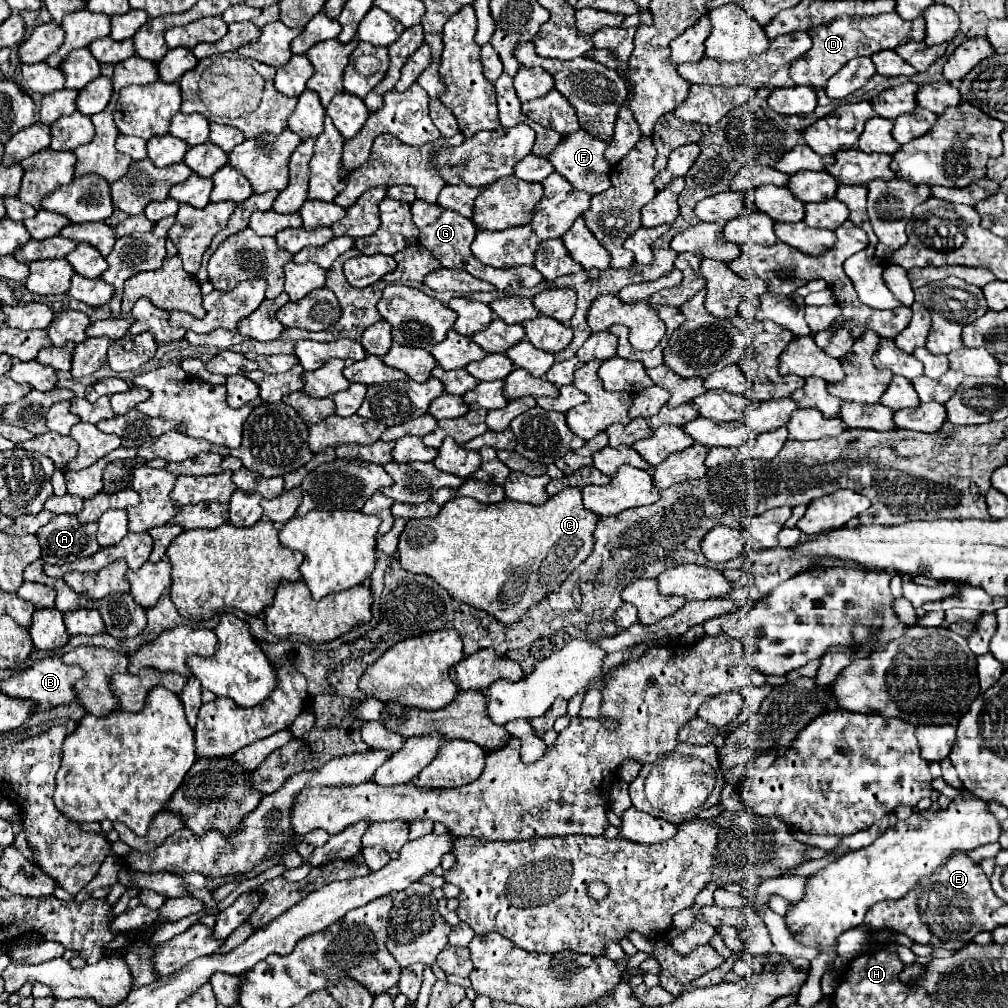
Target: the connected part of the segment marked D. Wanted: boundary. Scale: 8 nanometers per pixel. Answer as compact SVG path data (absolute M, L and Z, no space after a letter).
M878 14L878 16L836 16L834 20L808 28L812 38L812 48L790 64L790 78L794 84L806 84L812 88L826 88L828 78L834 76L846 62L856 56L872 56L874 52L896 48L902 42L922 42L924 22L920 18L906 22L898 14Z

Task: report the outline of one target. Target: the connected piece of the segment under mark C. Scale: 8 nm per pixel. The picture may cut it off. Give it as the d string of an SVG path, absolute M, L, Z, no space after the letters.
M564 488L542 506L512 500L486 506L474 498L454 498L436 518L408 520L400 536L398 560L408 572L432 576L454 600L486 608L490 616L510 624L590 556L596 522L598 516L582 506L578 488Z

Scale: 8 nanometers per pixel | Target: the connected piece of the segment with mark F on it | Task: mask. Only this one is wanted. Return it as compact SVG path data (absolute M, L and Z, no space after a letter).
M576 130L568 136L564 136L560 140L560 144L554 148L554 152L548 156L548 160L552 162L552 166L556 168L558 174L562 174L576 190L588 192L590 196L604 192L606 188L610 188L610 164L604 158L604 150L606 150L606 142L590 136L586 130Z

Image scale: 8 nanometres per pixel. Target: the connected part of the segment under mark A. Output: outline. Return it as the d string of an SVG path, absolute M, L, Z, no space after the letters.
M72 514L54 516L36 536L46 564L68 564L100 550L96 542L96 524L80 524Z

